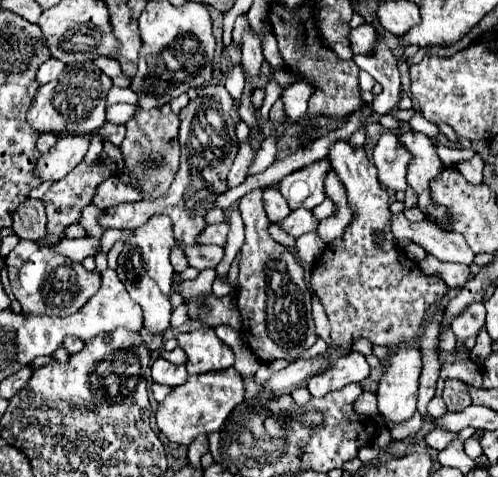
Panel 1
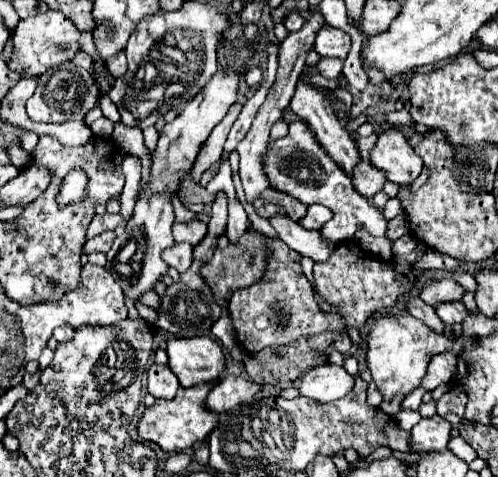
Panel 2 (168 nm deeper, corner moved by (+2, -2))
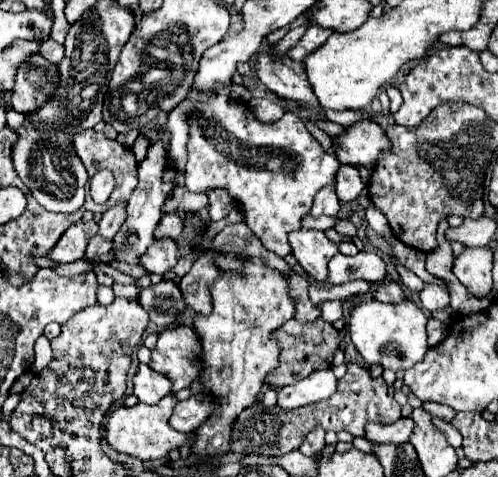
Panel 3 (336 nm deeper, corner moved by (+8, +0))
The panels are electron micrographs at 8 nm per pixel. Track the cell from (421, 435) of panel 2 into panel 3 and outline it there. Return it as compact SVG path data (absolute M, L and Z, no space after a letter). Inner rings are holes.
M400 418L394 424L370 422L364 426L364 438L374 444L404 444L410 440L414 422L410 418Z

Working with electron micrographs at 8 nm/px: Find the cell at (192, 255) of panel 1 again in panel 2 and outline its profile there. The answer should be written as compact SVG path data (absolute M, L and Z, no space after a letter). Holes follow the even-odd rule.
M176 242L172 248L168 248L164 252L162 258L166 260L166 264L174 266L178 272L186 272L186 268L190 268L190 264L192 264L192 252L194 252L192 244Z

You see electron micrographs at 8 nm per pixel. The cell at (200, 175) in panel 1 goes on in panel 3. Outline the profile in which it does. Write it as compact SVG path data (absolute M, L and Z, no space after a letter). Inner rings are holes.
M74 222L60 238L60 242L52 248L52 252L48 254L50 260L54 262L76 262L80 258L84 258L86 246L88 246L88 238L94 236L98 232L98 224L92 222Z

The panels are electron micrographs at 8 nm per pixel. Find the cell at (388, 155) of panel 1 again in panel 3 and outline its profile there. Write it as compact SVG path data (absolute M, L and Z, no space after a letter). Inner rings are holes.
M340 166L338 174L336 174L336 194L338 194L338 200L342 204L348 204L348 202L354 202L360 192L364 188L364 182L358 174L358 170L354 166Z

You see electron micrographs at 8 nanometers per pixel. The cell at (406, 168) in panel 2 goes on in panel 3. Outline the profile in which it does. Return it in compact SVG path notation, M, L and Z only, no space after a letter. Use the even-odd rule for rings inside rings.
M360 120L344 130L344 134L332 138L332 148L340 164L364 166L372 170L380 152L390 148L388 136L372 120Z

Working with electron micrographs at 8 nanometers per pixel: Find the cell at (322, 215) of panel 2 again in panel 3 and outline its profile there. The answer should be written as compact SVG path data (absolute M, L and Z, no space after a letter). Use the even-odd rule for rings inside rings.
M328 184L324 186L316 198L314 198L314 206L310 210L312 216L336 216L338 210L340 210L340 204L338 204L338 198L336 198L336 184Z

